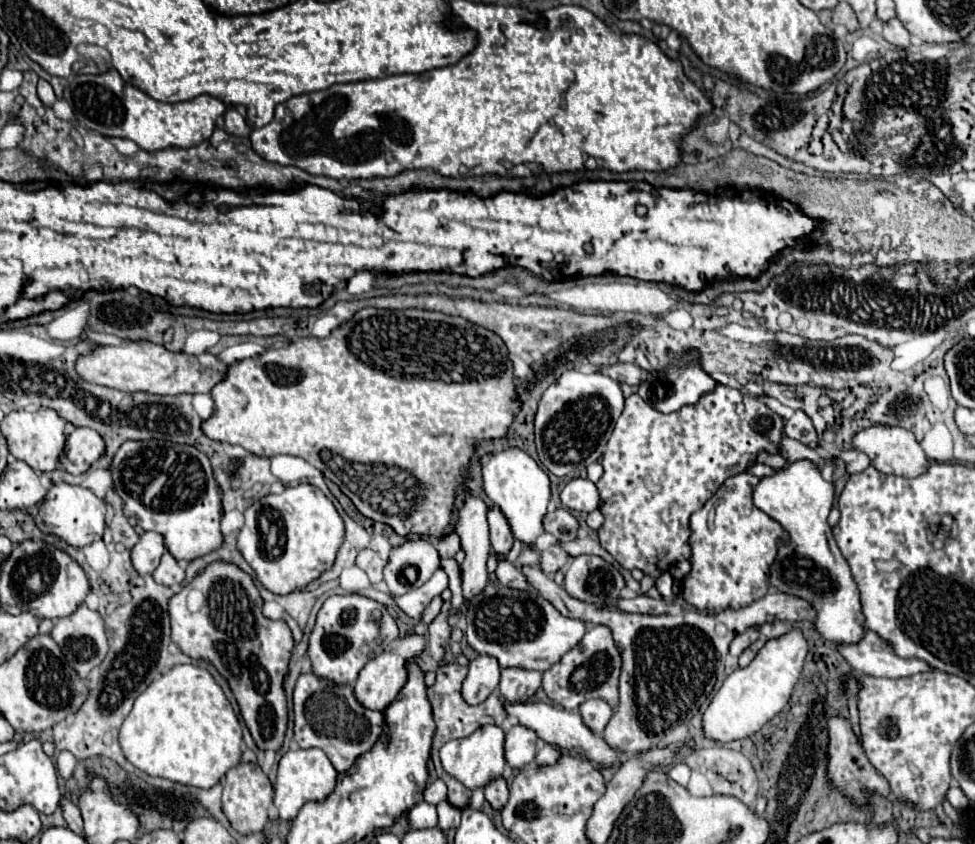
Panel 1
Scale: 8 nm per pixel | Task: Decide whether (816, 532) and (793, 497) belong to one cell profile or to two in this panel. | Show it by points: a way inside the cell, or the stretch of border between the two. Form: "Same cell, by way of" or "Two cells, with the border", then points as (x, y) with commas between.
Same cell, by way of (817, 528), (808, 511)

